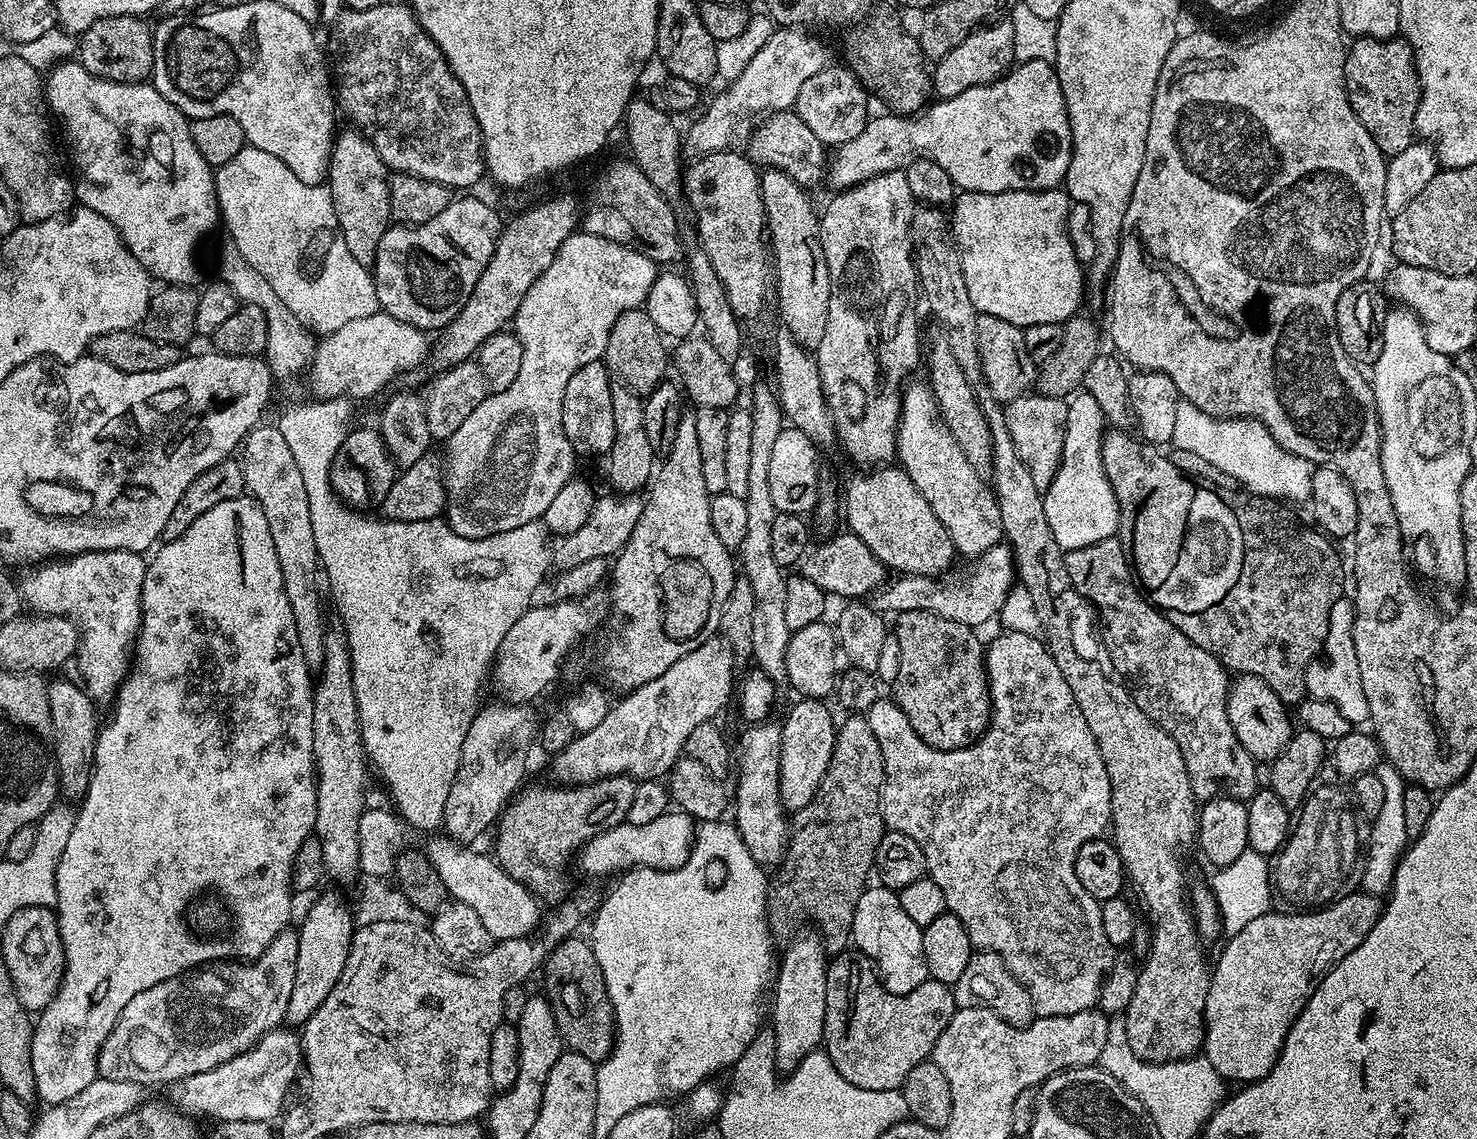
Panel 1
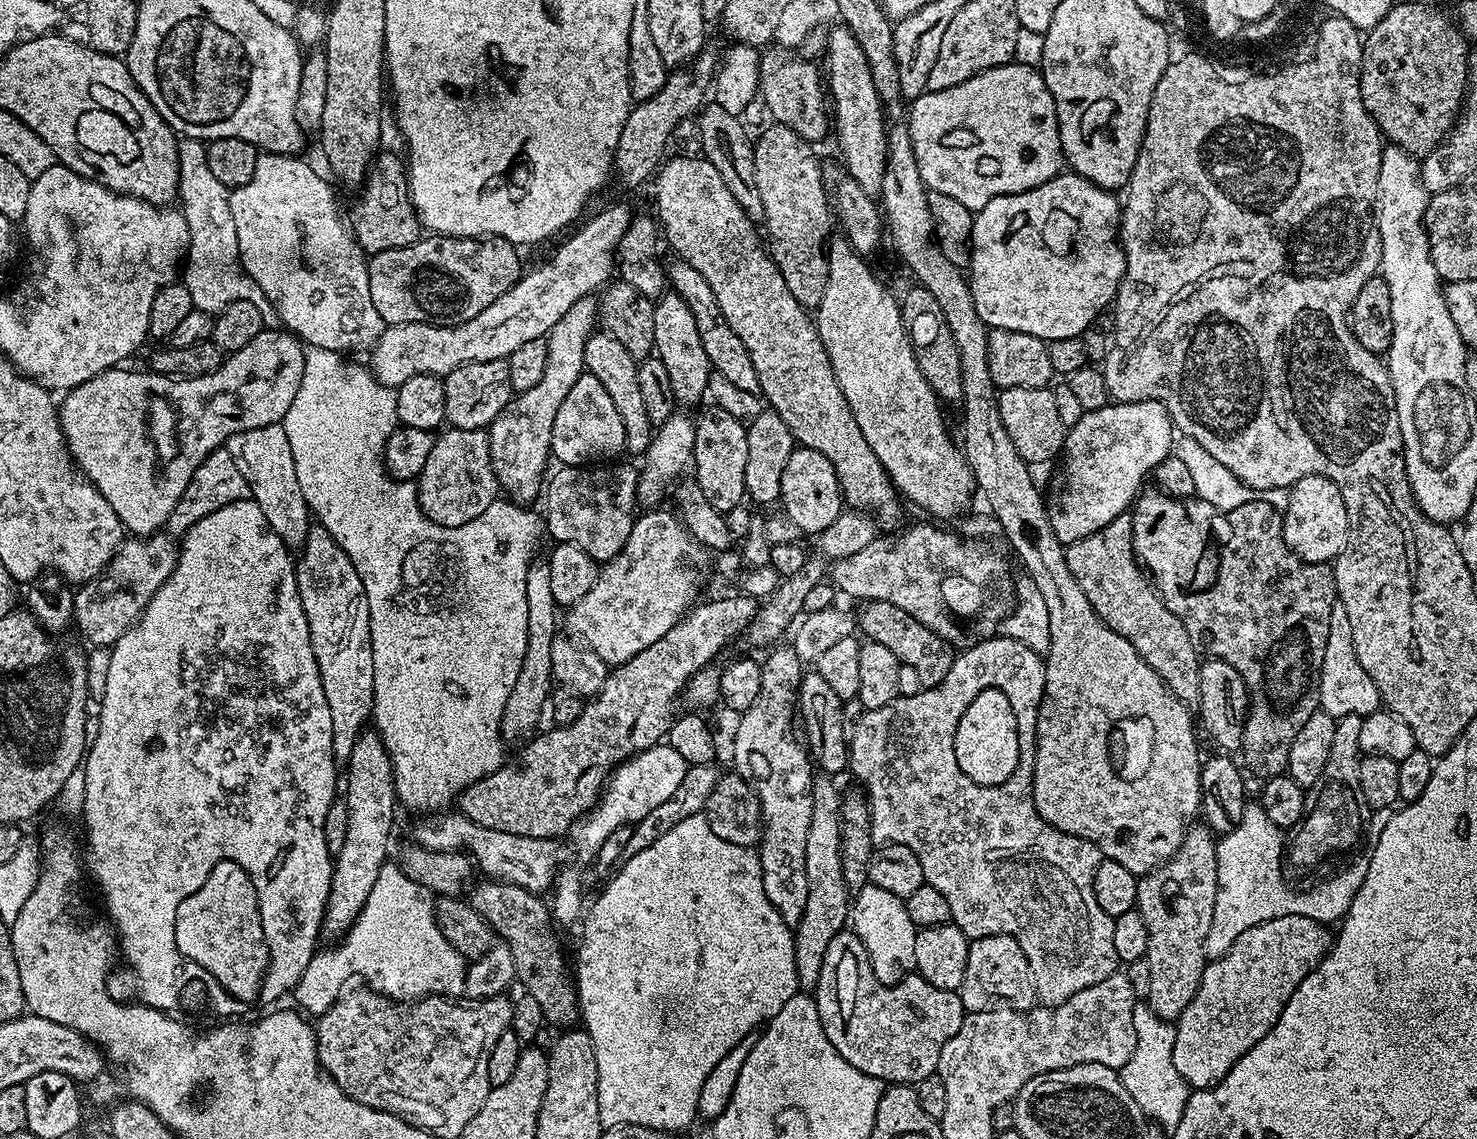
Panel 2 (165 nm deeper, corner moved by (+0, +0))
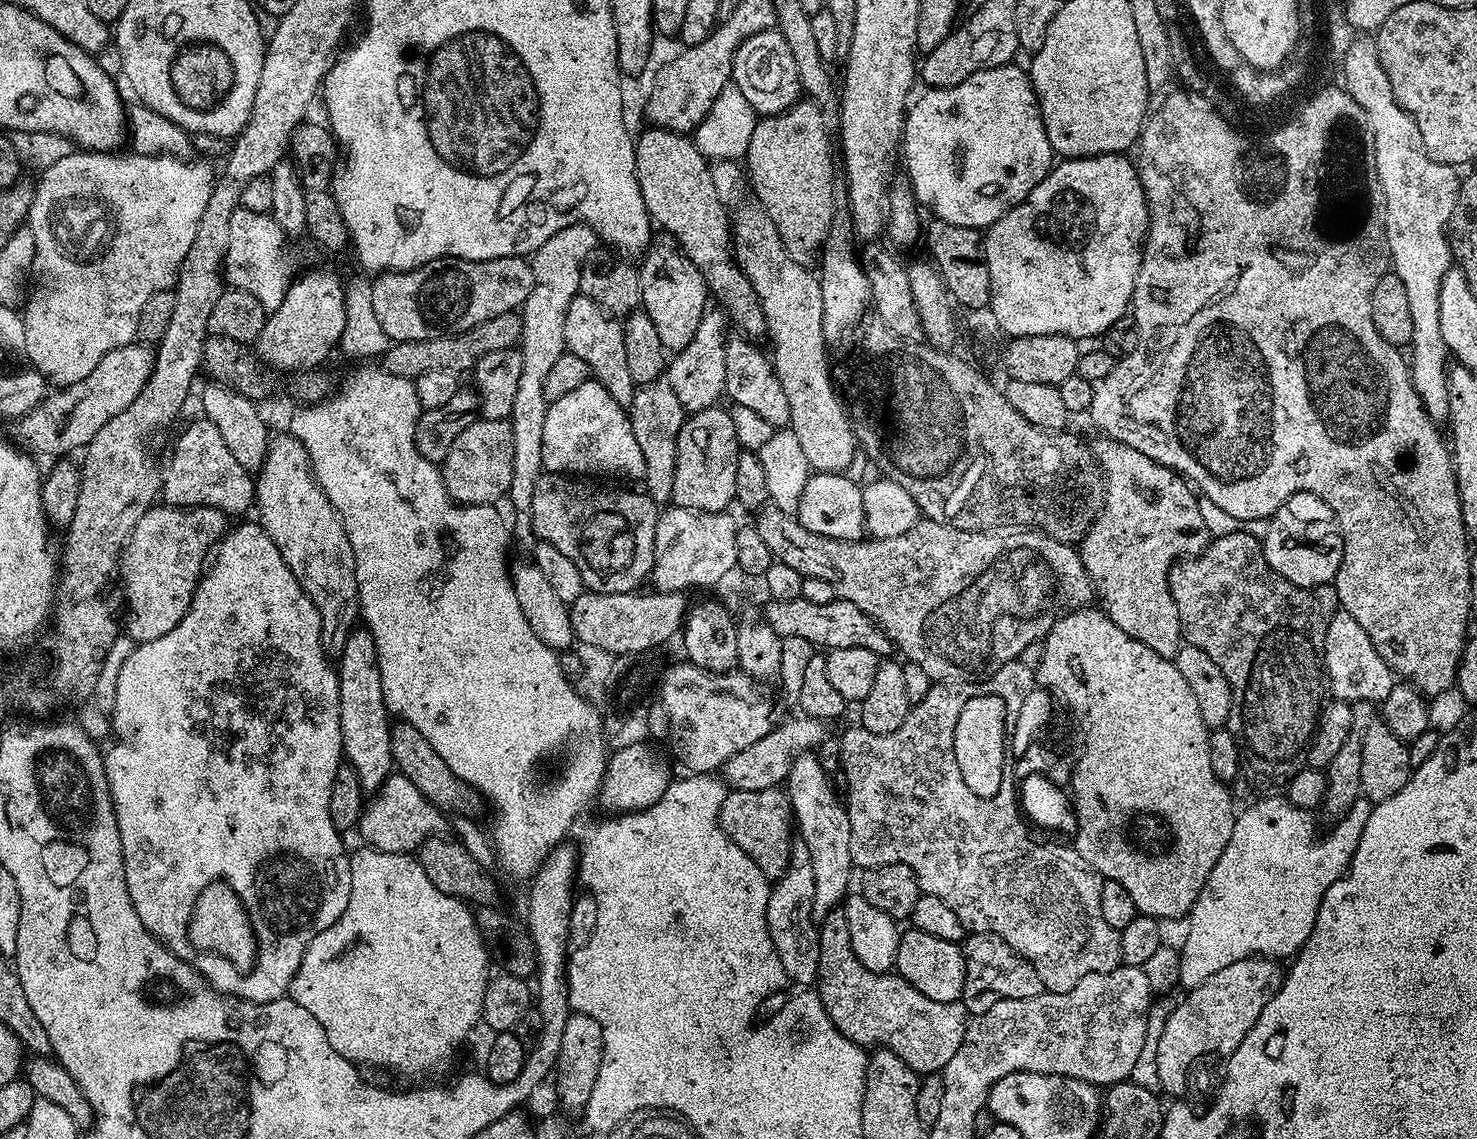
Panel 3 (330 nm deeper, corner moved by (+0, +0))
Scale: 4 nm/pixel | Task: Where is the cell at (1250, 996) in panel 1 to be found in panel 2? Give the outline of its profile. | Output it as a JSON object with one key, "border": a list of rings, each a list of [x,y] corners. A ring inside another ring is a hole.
{"border":[[[1283,916],[1250,926],[1219,960],[1205,964],[1198,994],[1174,1024],[1174,1066],[1189,1089],[1208,1088],[1208,1080],[1220,1072],[1230,1074],[1238,1058],[1266,1038],[1290,994],[1328,955],[1333,939],[1325,925],[1310,918]]]}

